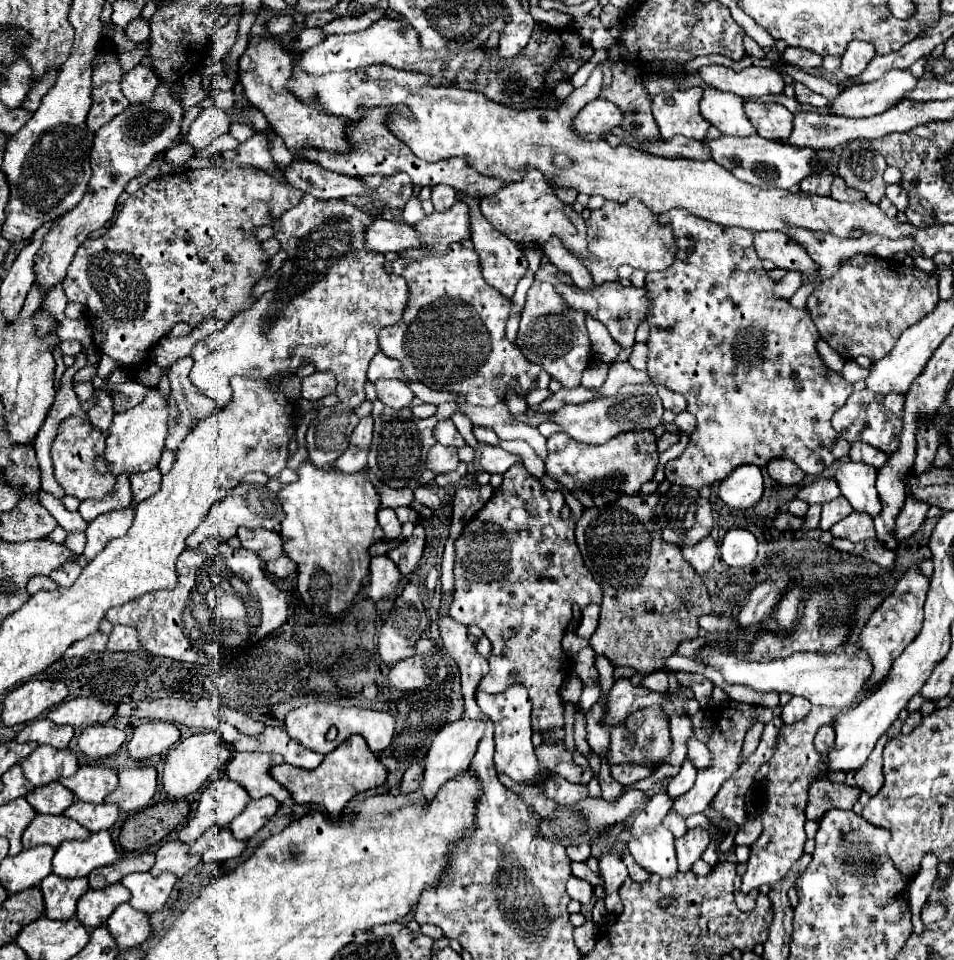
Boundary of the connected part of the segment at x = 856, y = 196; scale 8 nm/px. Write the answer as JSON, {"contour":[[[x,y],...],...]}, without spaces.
{"contour":[[[835,175],[835,181],[833,181],[833,187],[831,187],[831,193],[829,195],[835,201],[859,201],[859,199],[863,199],[863,193],[847,187],[845,181],[839,175]]]}

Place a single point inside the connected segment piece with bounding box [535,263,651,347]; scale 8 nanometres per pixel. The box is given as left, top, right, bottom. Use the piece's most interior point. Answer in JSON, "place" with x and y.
{"place":[621,309]}

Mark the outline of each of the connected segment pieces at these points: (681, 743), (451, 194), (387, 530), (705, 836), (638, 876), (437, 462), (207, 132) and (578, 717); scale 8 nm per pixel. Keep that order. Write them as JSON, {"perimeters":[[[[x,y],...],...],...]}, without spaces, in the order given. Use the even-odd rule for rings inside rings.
{"perimeters":[[[[671,715],[671,739],[673,739],[673,751],[667,757],[669,765],[681,765],[687,757],[687,741],[693,737],[693,723],[689,715]]],[[[437,185],[431,189],[431,201],[433,201],[437,213],[445,213],[455,203],[455,197],[457,197],[455,189],[451,189],[447,185]]],[[[379,509],[377,519],[379,519],[379,525],[381,525],[387,541],[393,541],[399,537],[399,521],[397,521],[397,515],[393,509]]],[[[713,825],[713,829],[689,829],[683,837],[675,839],[675,849],[677,849],[677,861],[679,861],[679,871],[689,871],[693,867],[693,863],[697,859],[701,859],[703,851],[707,849],[713,831],[717,831],[717,827]]],[[[625,853],[625,855],[623,855],[623,863],[627,865],[631,879],[635,879],[635,881],[645,881],[645,879],[649,877],[649,873],[635,863],[635,859],[631,857],[631,853]]],[[[435,443],[429,449],[427,455],[427,469],[431,469],[433,473],[447,473],[447,471],[455,471],[459,465],[459,457],[457,457],[457,449],[455,447],[445,447],[441,443]]],[[[213,105],[209,109],[201,109],[199,117],[193,121],[185,137],[185,143],[191,143],[195,149],[203,149],[219,135],[229,133],[229,125],[231,125],[231,119],[221,107]]],[[[581,712],[575,714],[574,740],[577,750],[588,758],[592,749],[586,740],[586,718]]]]}

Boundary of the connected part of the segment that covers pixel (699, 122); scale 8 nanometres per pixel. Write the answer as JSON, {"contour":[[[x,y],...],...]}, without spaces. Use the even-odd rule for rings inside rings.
{"contour":[[[693,87],[687,91],[659,93],[653,97],[653,117],[663,139],[671,139],[673,135],[685,135],[697,141],[705,139],[711,123],[699,113],[701,95],[703,89]]]}

